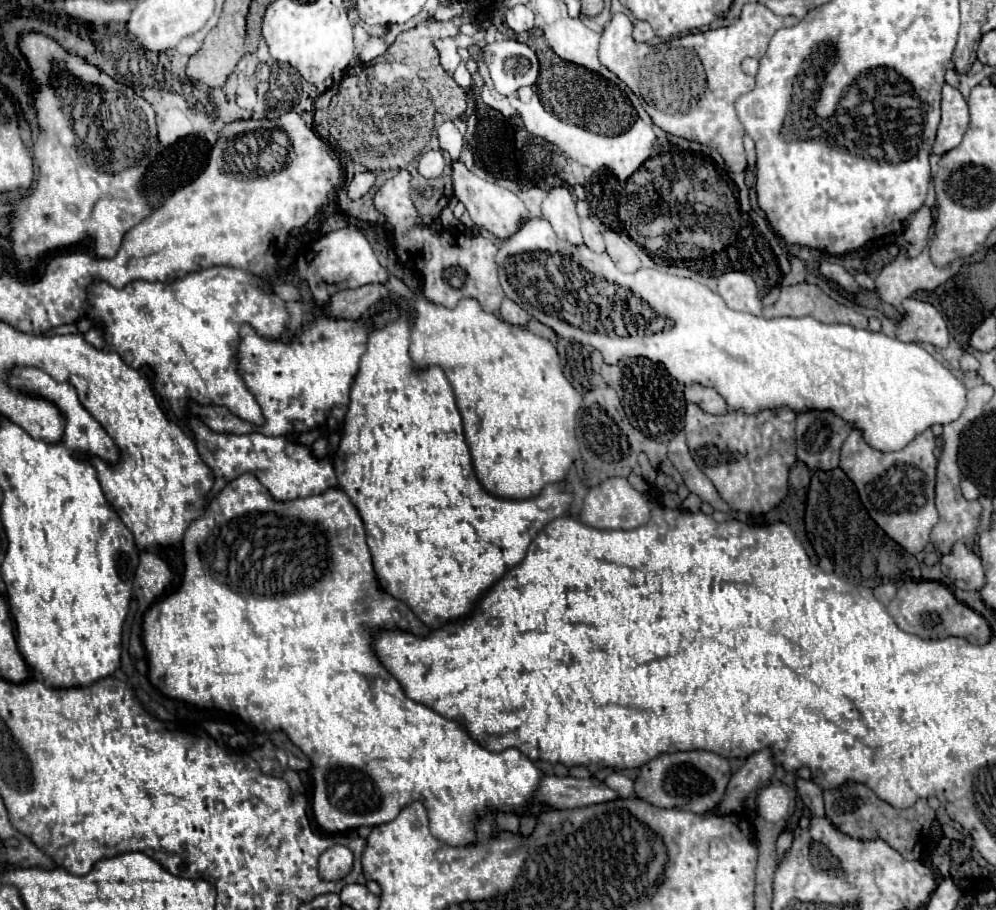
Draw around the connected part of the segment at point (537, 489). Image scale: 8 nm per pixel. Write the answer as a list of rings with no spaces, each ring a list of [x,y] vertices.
[[[471,298],[459,302],[453,310],[435,306],[427,300],[415,300],[413,312],[415,326],[411,332],[411,360],[419,366],[441,366],[451,382],[463,418],[475,476],[481,486],[497,498],[527,500],[539,496],[547,484],[565,482],[571,466],[581,458],[575,420],[583,396],[563,376],[555,346],[521,326],[511,326],[495,314],[483,312],[479,302]]]

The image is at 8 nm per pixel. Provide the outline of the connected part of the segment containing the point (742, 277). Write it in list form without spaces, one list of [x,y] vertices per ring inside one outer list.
[[[725,272],[719,278],[719,296],[731,310],[761,314],[763,304],[759,300],[759,290],[751,274],[747,272]]]

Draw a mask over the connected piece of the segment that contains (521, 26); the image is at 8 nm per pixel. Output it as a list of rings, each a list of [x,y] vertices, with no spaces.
[[[513,6],[505,12],[505,20],[507,20],[507,26],[513,30],[513,32],[527,32],[533,28],[533,12],[527,8],[527,6]]]

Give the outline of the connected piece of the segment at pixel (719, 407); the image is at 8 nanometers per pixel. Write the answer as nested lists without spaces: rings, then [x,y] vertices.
[[[687,386],[685,388],[685,400],[697,404],[703,412],[723,416],[729,412],[725,400],[713,390],[713,388],[703,388],[703,386]]]

